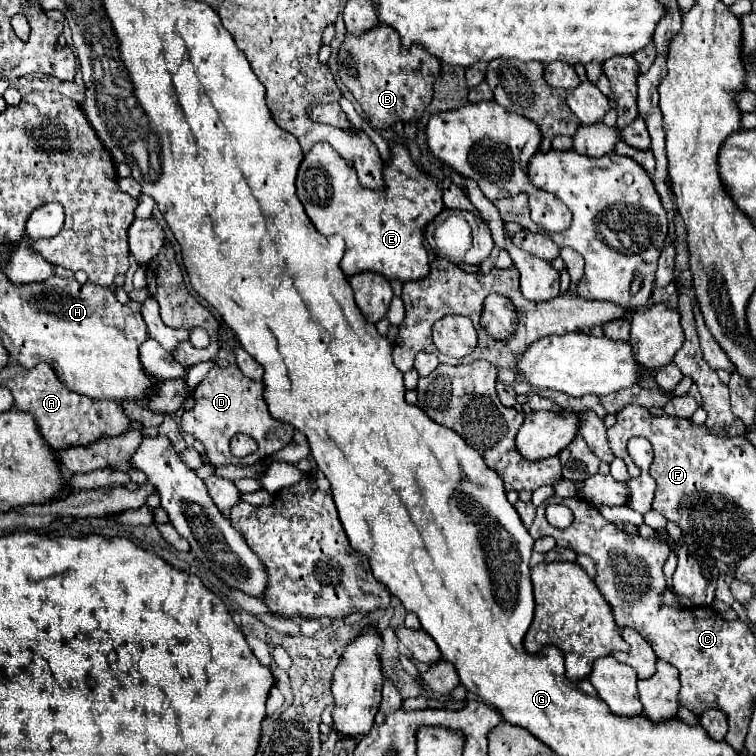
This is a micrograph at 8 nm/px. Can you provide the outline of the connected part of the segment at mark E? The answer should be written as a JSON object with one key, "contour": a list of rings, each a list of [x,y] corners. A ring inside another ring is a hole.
{"contour":[[[327,143],[315,145],[303,159],[297,175],[297,197],[303,203],[307,217],[311,223],[317,227],[321,235],[333,235],[339,233],[345,243],[345,255],[341,261],[341,269],[347,277],[363,273],[363,271],[377,271],[383,273],[387,279],[399,279],[399,281],[417,281],[429,273],[429,255],[427,249],[423,247],[423,227],[433,221],[441,209],[443,209],[443,199],[441,199],[441,187],[439,181],[421,173],[415,163],[411,161],[407,149],[399,143],[391,143],[393,159],[391,163],[385,165],[385,181],[387,189],[383,191],[371,191],[359,185],[355,171],[339,153],[331,149]]]}

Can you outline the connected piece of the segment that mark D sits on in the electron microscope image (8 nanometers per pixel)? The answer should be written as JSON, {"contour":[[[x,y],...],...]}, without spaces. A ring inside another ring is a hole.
{"contour":[[[221,349],[217,357],[223,359],[225,365],[215,363],[211,367],[211,371],[205,375],[205,379],[197,385],[197,389],[193,391],[195,407],[183,413],[181,429],[185,433],[191,433],[197,441],[203,443],[207,463],[211,467],[253,465],[253,463],[269,457],[271,453],[277,453],[279,449],[283,449],[291,441],[295,427],[271,417],[271,413],[265,405],[265,399],[263,399],[263,389],[265,389],[263,383],[243,377],[243,373],[239,371],[239,367],[235,363],[235,355],[231,351]],[[235,433],[251,435],[259,445],[257,451],[243,459],[235,459],[229,451],[229,441]]]}

